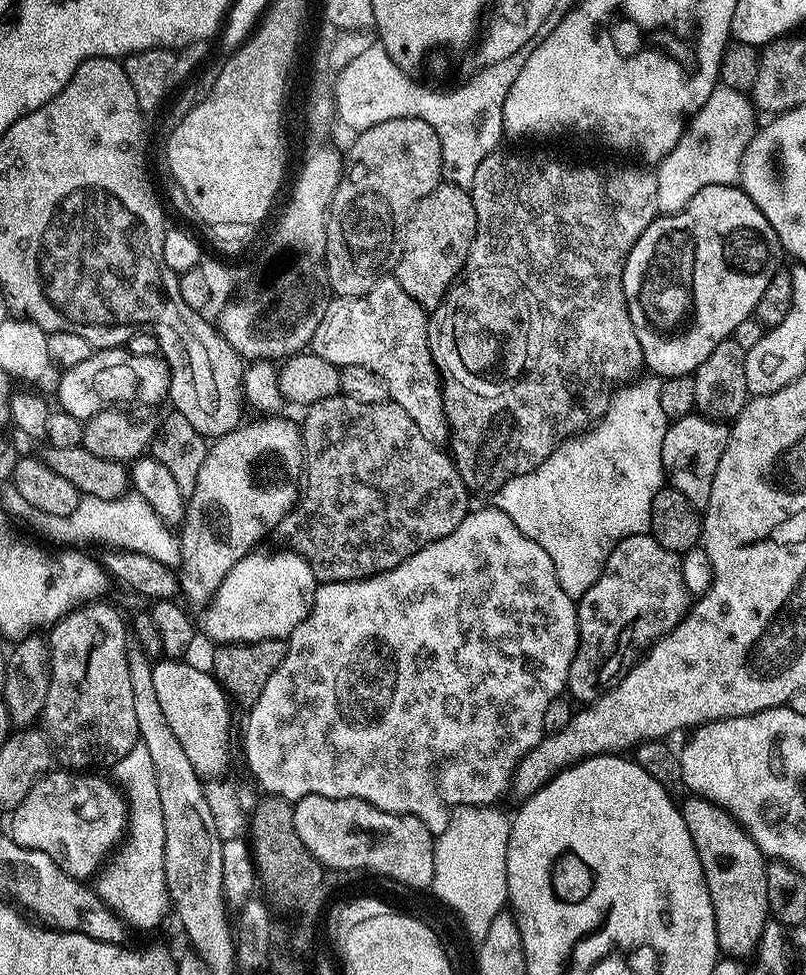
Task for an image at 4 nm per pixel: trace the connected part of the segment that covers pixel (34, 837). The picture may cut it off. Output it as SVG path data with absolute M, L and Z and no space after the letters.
M57 770L49 771L34 782L34 786L30 790L30 794L26 794L26 798L22 798L22 802L18 807L10 813L12 820L12 829L10 835L14 842L18 842L18 846L26 846L30 850L42 850L42 854L50 854L50 858L54 858L54 862L58 866L62 866L62 870L66 870L66 874L73 876L75 880L87 881L89 878L97 875L98 869L109 859L110 853L121 843L122 837L125 835L128 826L128 806L124 798L123 792L111 779L103 780L100 774L85 774L80 770Z

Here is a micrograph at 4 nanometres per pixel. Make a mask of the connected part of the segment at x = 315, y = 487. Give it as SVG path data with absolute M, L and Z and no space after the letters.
M337 394L330 398L322 398L322 402L307 405L305 412L308 413L305 414L304 420L302 419L302 435L304 437L306 483L303 485L299 500L296 501L296 506L291 508L287 516L282 517L280 523L276 525L274 536L284 543L281 545L298 553L307 562L310 570L314 570L317 581L337 584L350 580L365 580L367 576L377 576L388 572L418 550L422 550L430 542L438 542L442 538L446 538L446 534L450 534L450 530L454 530L458 526L458 522L462 522L462 518L468 515L470 493L458 474L455 459L441 445L422 438L422 430L418 430L418 426L414 426L414 418L410 418L410 414L406 414L406 410L402 410L402 406L391 402L382 404L354 402L354 398Z

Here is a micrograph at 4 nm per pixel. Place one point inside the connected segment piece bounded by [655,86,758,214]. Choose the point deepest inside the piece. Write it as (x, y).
(710, 152)

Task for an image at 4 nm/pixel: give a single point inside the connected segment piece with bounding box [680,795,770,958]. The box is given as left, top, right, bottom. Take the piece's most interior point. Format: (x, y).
(734, 867)

